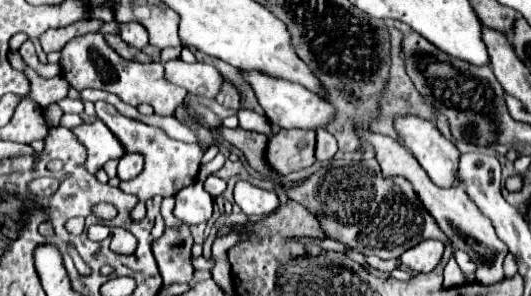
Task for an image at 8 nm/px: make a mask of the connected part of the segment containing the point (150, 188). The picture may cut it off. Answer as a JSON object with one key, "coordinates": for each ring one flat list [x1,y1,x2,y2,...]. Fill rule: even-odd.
{"coordinates":[[96,102,96,116,106,122,106,126,114,132,114,136,118,136,118,140,122,140,126,152,136,150,140,154,144,154,146,164,144,170,138,178,128,180,124,184,120,184,120,190,138,196,140,200,148,200,152,196,174,196,182,186,188,186,196,180,198,176,198,168,200,168,200,160,204,156,202,148,198,144,186,144,186,142,178,142,168,138,162,130,154,128,154,126,146,126,138,120,126,118,122,116,112,104,108,102]]}

